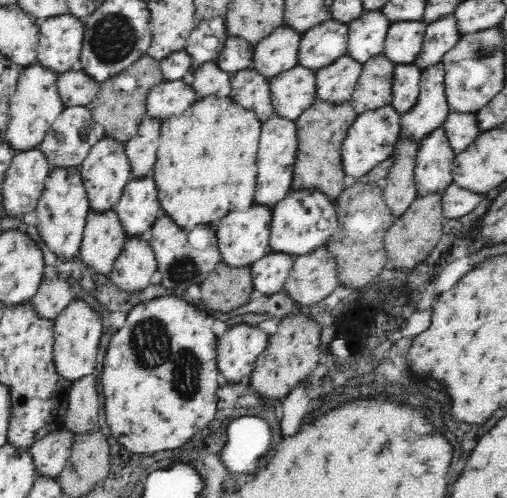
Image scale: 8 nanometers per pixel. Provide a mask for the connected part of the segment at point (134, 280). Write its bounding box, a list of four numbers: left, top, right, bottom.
[109,237,158,294]

